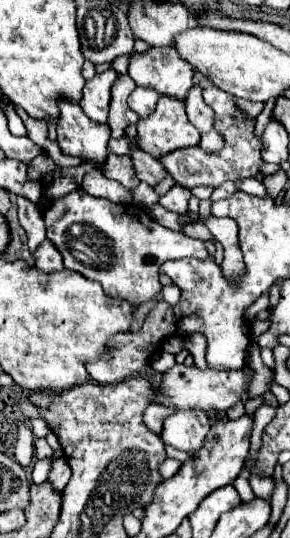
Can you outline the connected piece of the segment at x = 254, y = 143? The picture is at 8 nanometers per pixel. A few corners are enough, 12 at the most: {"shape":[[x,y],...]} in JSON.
{"shape":[[216,86],[204,90],[224,148],[182,148],[160,162],[184,188],[252,178],[256,120]]}

